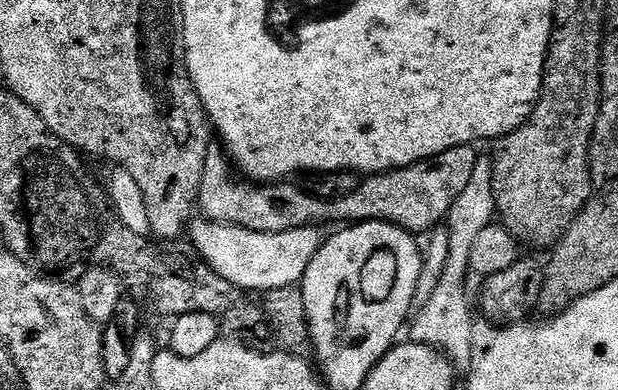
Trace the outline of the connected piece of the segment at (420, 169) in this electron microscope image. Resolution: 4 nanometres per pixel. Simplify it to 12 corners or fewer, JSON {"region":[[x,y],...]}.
{"region":[[474,145],[364,177],[338,200],[293,182],[233,184],[210,151],[199,208],[286,232],[382,220],[429,232],[475,171]]}

